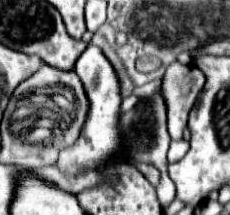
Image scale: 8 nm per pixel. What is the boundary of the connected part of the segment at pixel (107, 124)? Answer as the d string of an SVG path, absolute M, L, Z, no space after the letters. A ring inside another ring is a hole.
M88 44L88 48L76 60L74 72L78 74L78 78L84 84L84 90L86 90L86 96L90 102L90 110L88 110L88 118L80 130L78 140L72 146L66 146L60 150L58 166L62 172L68 172L68 174L76 174L78 170L84 170L84 168L102 166L102 164L106 164L106 160L110 160L118 152L118 138L116 136L118 136L120 100L122 100L118 76L100 48Z

